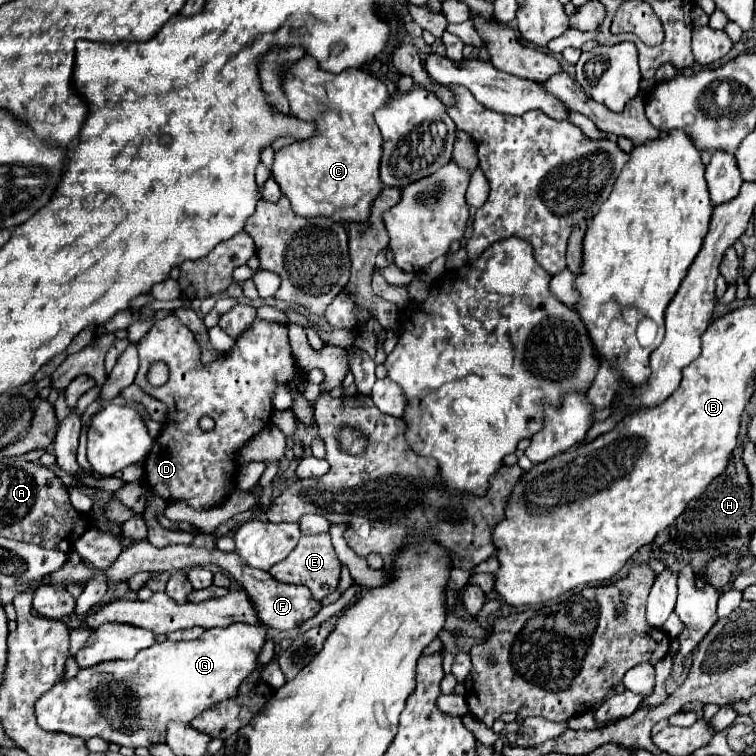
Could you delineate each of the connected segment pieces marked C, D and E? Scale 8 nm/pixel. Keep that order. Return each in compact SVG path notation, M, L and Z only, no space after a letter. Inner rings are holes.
M302 56L296 64L286 64L282 70L282 90L290 102L290 114L298 120L314 122L316 134L306 140L296 140L290 146L284 146L274 154L272 178L278 182L282 194L290 200L298 216L326 216L332 220L366 220L370 214L370 204L374 196L384 188L380 182L378 166L382 156L382 136L374 124L374 112L386 104L388 90L386 86L368 72L350 68L340 74L324 72L312 56Z
M174 314L156 320L136 346L140 368L134 382L146 394L168 406L166 426L154 440L150 456L144 460L150 490L168 502L186 502L196 510L220 506L234 484L232 472L238 450L270 422L274 386L294 378L296 362L288 346L288 328L258 318L254 326L238 338L236 348L210 366L200 364L198 342ZM154 362L164 362L170 372L168 382L158 388L146 380L148 364ZM202 416L210 416L216 426L202 430Z
M330 534L302 536L300 542L296 544L294 552L290 552L290 556L286 560L282 560L282 564L274 564L274 568L270 568L270 574L278 582L306 584L314 592L316 600L324 600L330 592L334 592L338 588L338 582L340 582L340 560L336 558L334 546L330 542Z

